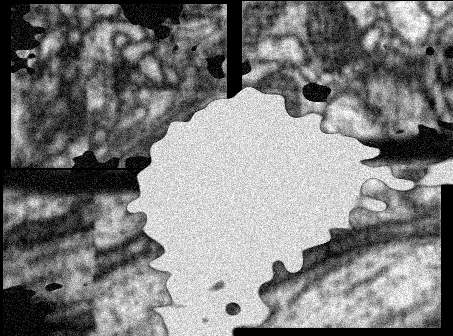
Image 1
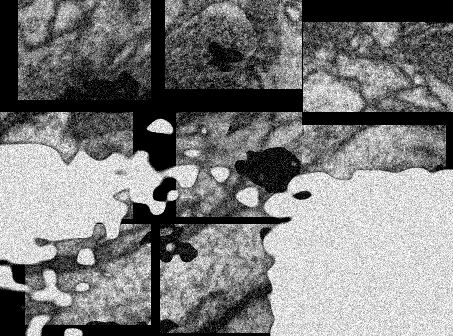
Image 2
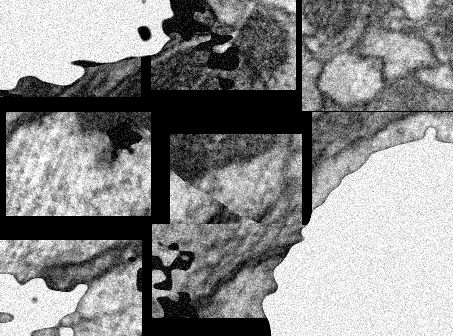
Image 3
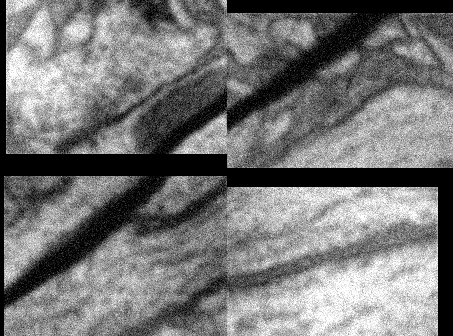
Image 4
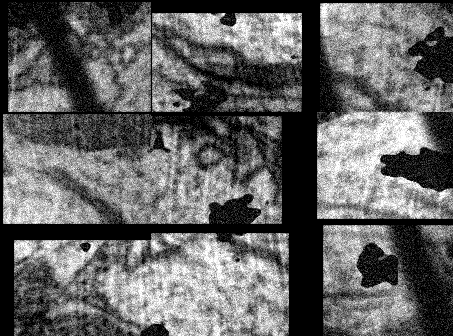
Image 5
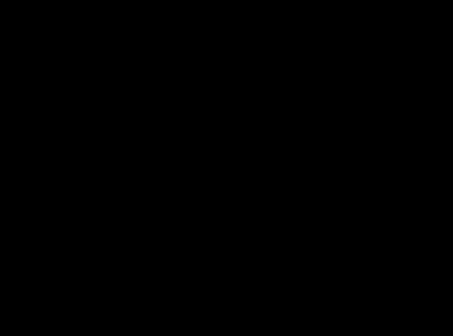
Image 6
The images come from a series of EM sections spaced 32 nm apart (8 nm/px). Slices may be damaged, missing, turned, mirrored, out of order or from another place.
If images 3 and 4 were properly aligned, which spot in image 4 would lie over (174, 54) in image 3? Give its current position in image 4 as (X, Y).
(206, 73)

